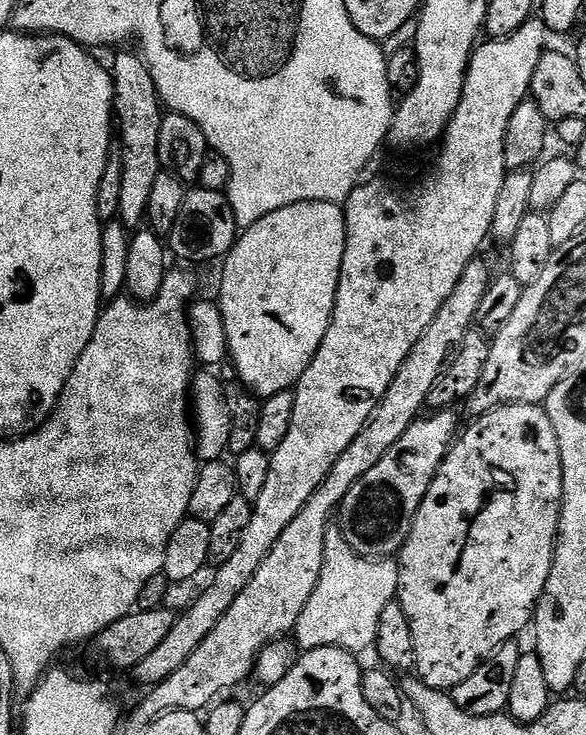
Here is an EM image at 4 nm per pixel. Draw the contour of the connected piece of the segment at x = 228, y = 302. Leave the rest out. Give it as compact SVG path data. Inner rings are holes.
M298 202L294 206L282 206L282 210L274 210L274 214L266 214L254 226L243 229L236 237L236 245L223 257L222 265L224 269L220 272L220 296L218 303L222 310L222 322L226 322L226 338L228 339L228 355L230 364L236 367L236 372L240 375L240 380L245 384L249 393L260 398L267 398L295 389L296 384L306 374L314 354L318 354L318 346L322 346L322 338L326 338L326 330L332 325L332 311L336 305L336 295L338 294L338 282L340 281L340 271L344 261L344 251L346 250L346 222L344 221L344 209L340 204L330 202Z

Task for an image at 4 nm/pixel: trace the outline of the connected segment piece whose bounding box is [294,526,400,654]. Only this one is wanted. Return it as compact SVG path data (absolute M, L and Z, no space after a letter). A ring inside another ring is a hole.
M339 527L326 530L326 546L322 574L310 602L302 610L294 629L295 643L301 649L344 648L347 652L361 654L373 647L378 634L378 617L382 610L397 599L399 563L392 558L359 556L346 542Z

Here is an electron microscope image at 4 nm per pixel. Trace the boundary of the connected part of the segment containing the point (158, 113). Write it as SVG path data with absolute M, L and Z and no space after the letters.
M120 50L116 61L110 64L112 85L114 86L114 116L118 121L118 157L121 164L122 188L119 221L129 230L141 227L148 215L150 194L154 181L161 172L160 155L158 154L158 134L164 121L160 96L150 78L150 70L144 57L135 51Z

